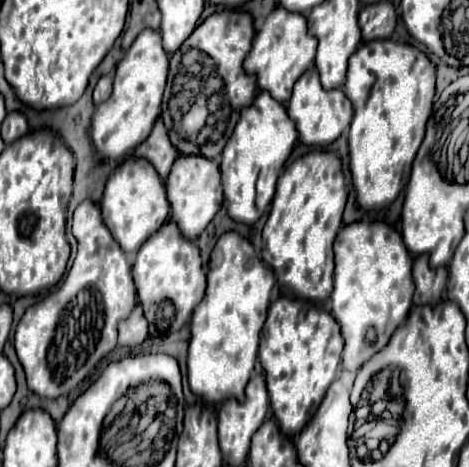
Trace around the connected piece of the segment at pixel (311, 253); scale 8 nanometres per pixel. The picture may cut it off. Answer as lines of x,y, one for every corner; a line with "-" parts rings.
312,150
282,170
262,230
262,256
276,280
294,296
314,302
322,302
330,296
334,276
332,242
342,224
346,198
342,162
338,154
330,150

